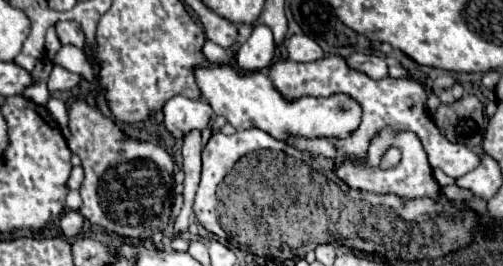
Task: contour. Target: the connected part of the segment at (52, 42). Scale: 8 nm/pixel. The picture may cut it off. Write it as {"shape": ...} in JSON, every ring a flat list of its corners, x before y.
{"shape":[[49,28,49,30,47,30,45,48,47,48,47,56,49,56,51,60,55,58,55,54,57,54,57,52,59,52,59,48,61,48,61,42,59,42,59,38,57,38,57,34,55,34,55,30,53,30,53,28]]}

